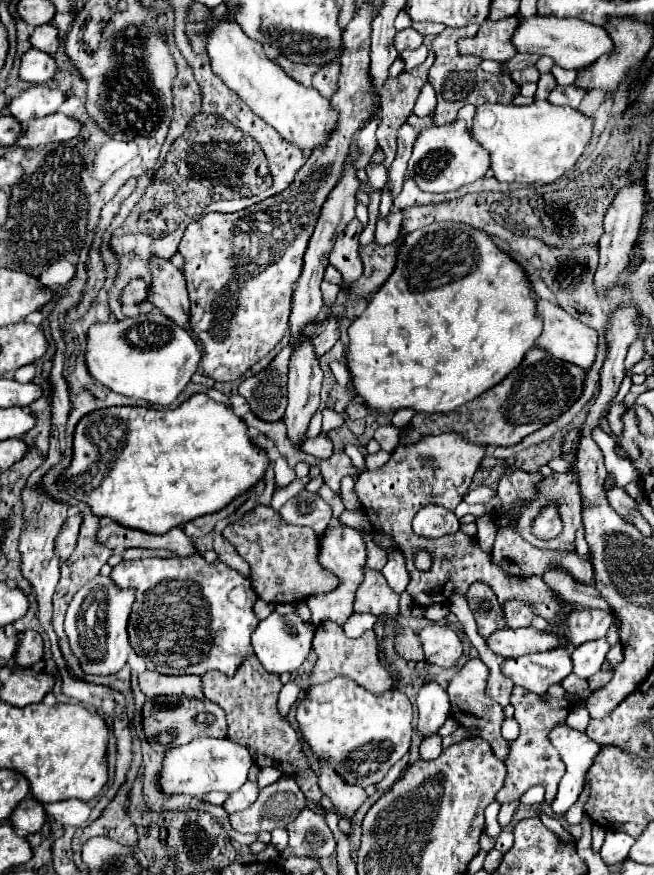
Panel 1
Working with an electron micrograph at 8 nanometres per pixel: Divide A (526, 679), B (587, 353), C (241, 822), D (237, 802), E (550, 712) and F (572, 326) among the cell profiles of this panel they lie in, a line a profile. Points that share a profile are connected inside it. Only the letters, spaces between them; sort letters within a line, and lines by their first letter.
A
B F
C
D
E

